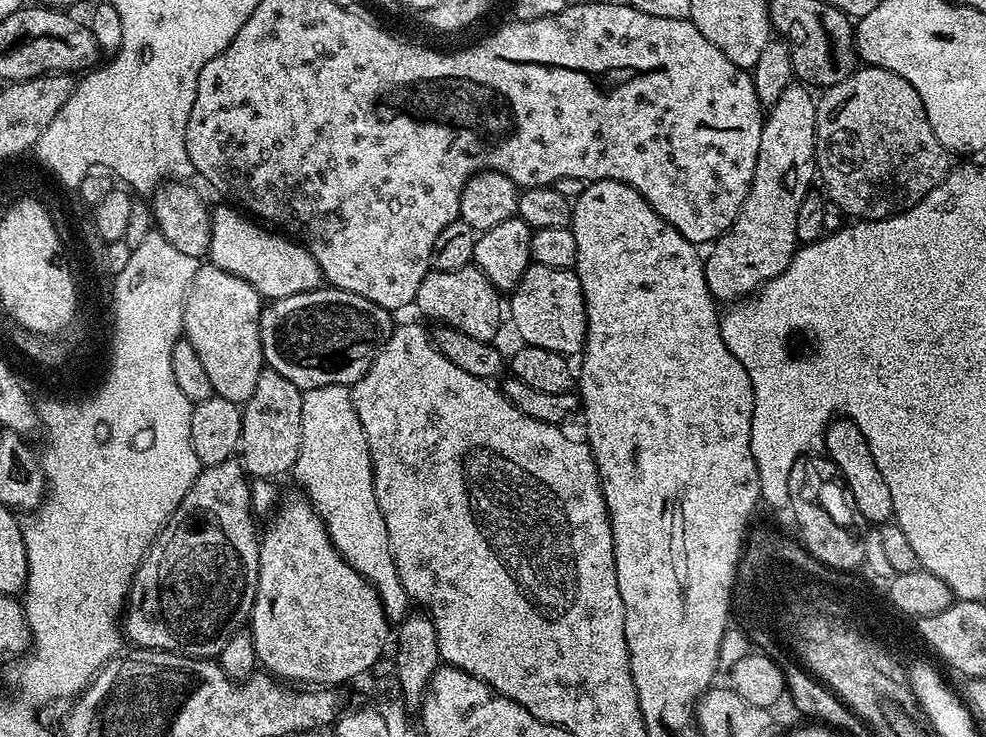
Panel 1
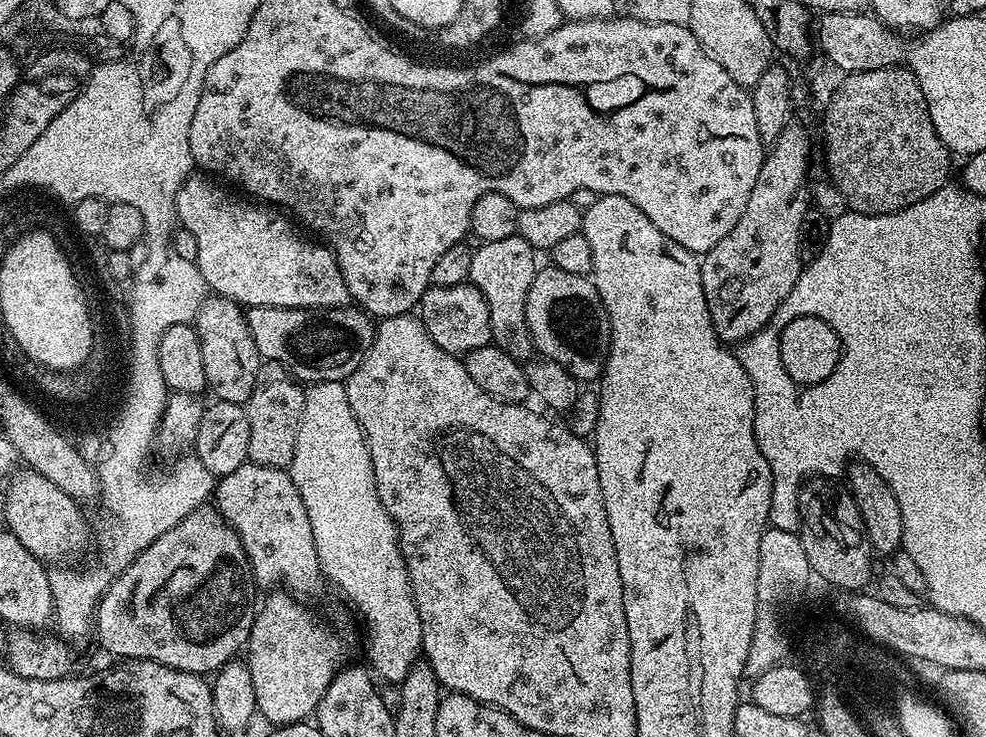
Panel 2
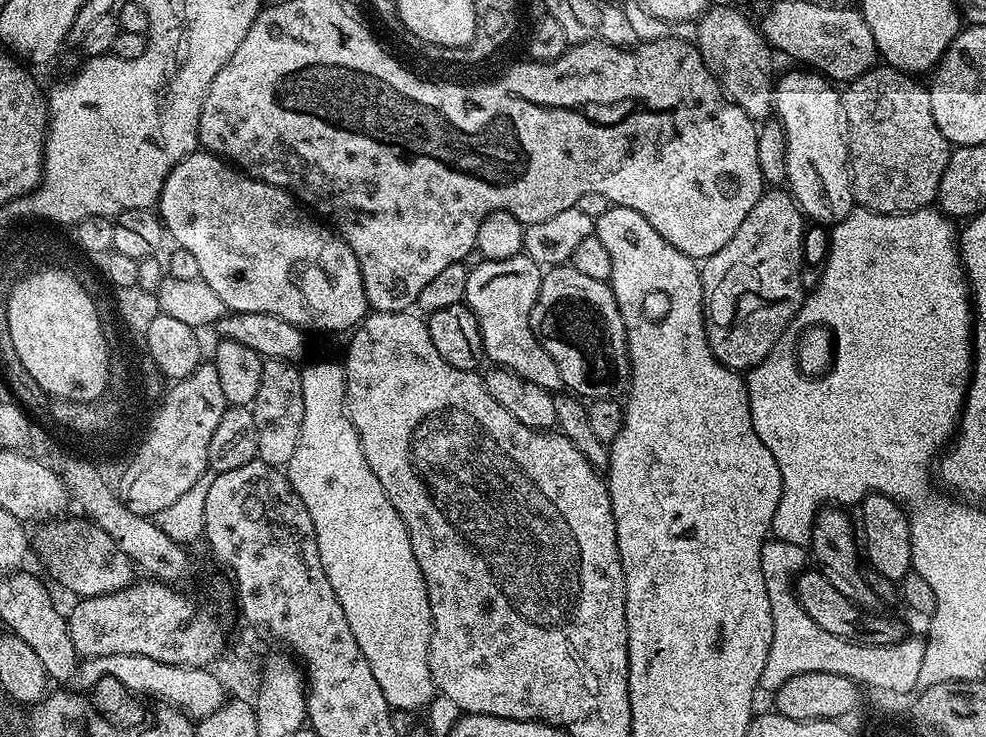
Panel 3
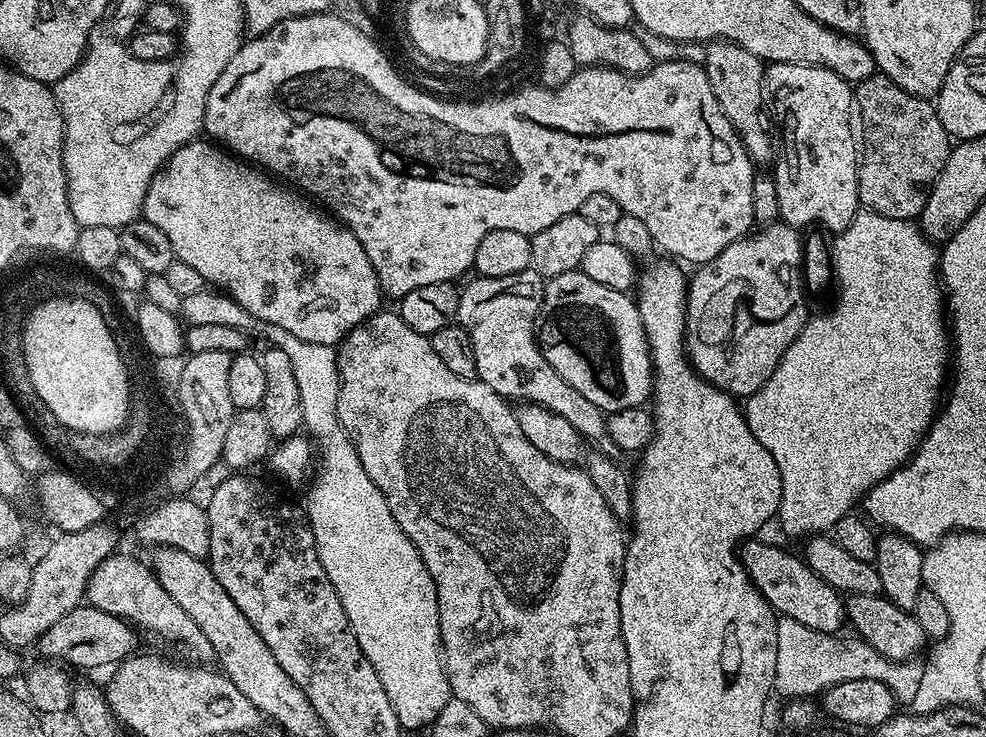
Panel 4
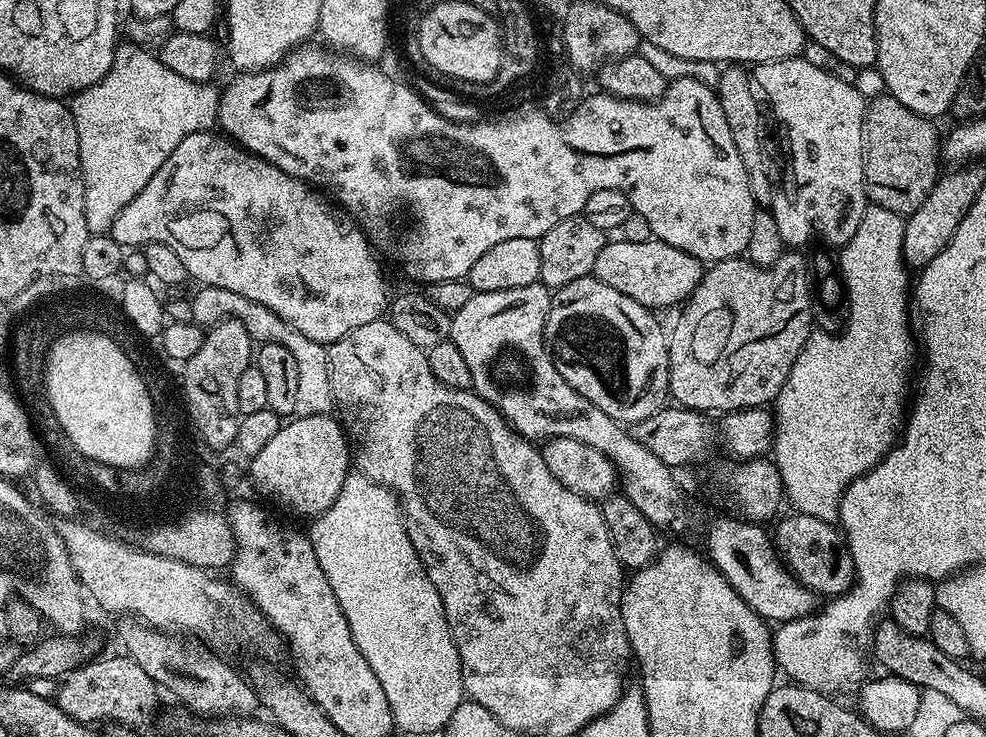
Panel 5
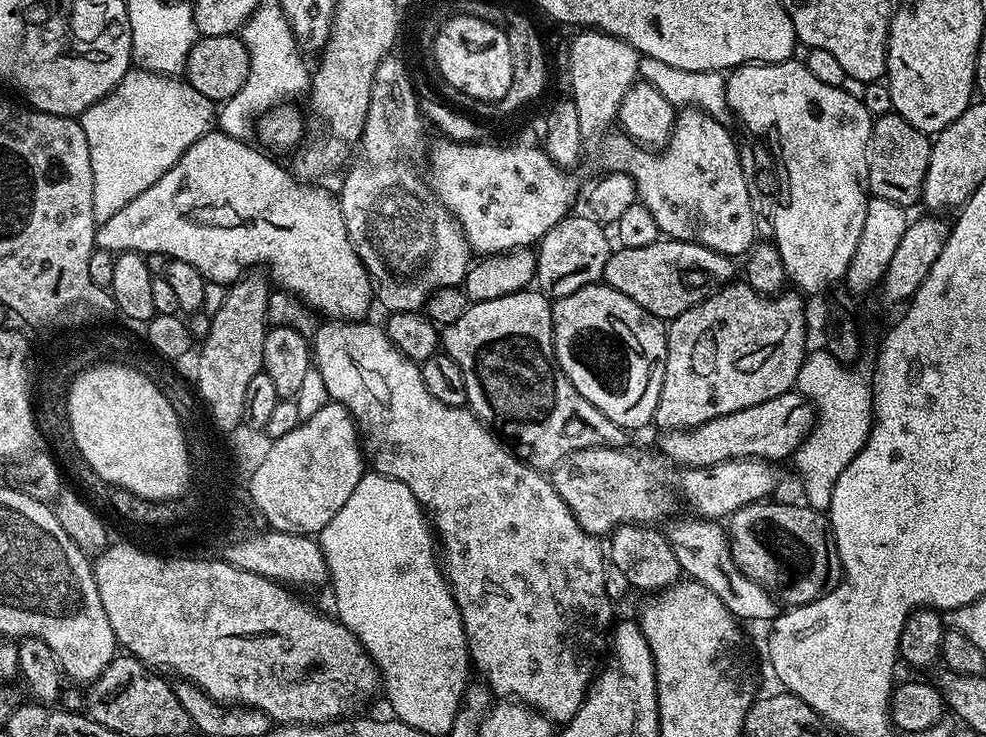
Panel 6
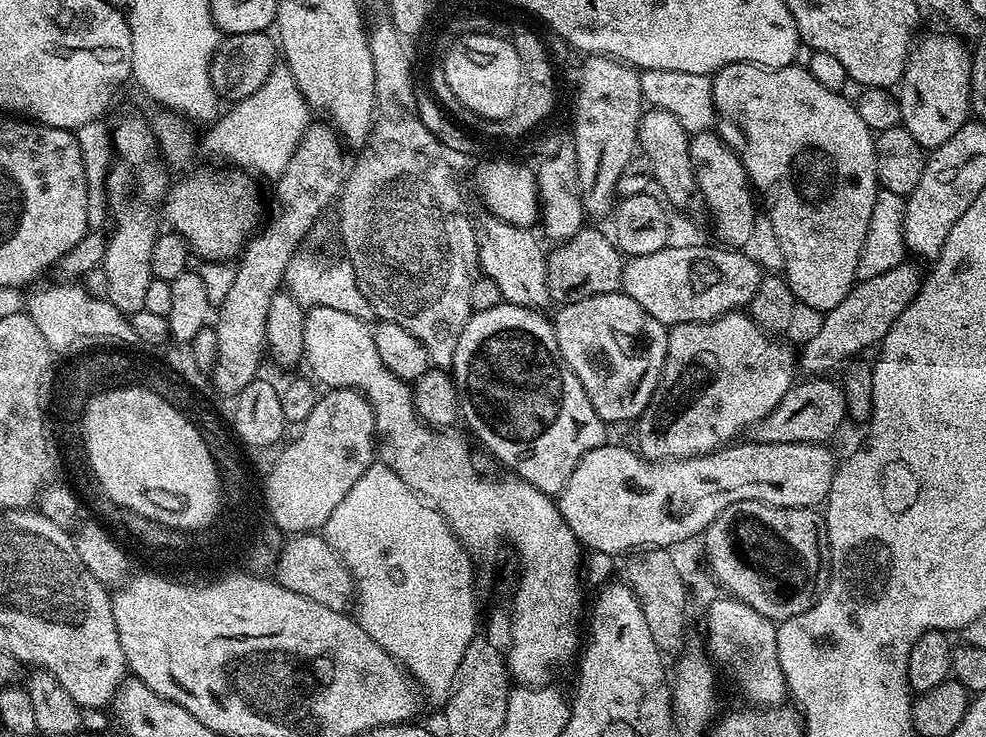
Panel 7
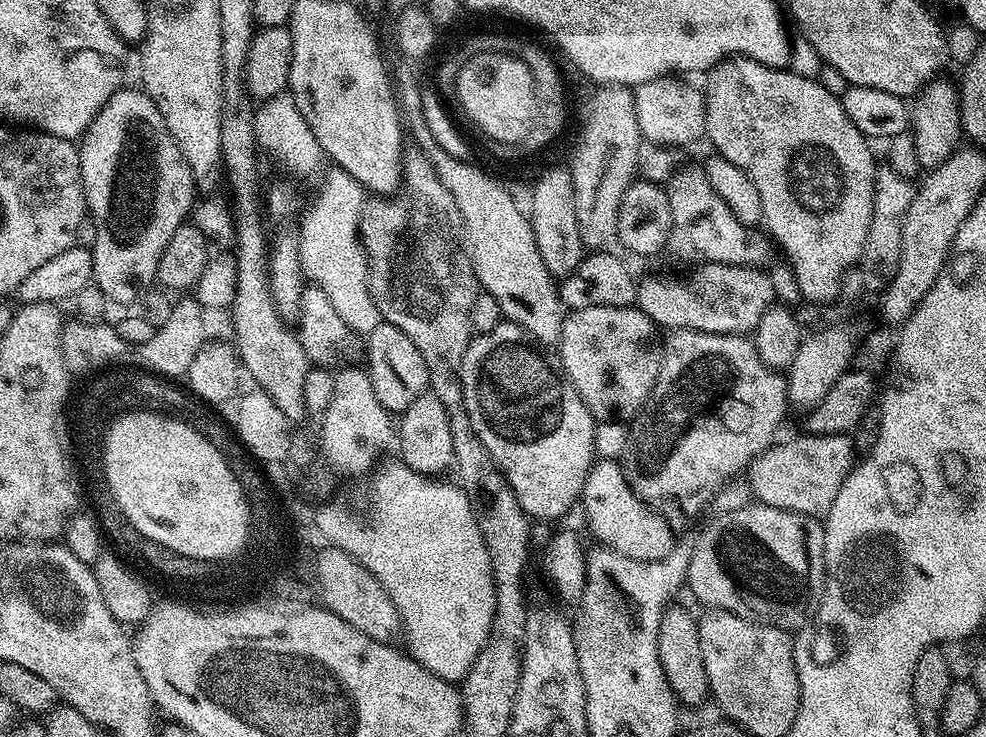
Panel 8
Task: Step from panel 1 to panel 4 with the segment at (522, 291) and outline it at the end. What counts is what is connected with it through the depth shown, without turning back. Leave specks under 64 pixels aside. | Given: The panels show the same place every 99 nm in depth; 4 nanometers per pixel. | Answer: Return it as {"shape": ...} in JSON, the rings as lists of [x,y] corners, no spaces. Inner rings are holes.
{"shape":[[[579,270],[551,277],[544,285],[544,301],[538,317],[538,343],[546,362],[550,362],[550,366],[554,366],[554,370],[558,370],[558,374],[562,374],[562,378],[570,382],[570,386],[574,386],[578,394],[582,394],[582,398],[594,402],[594,406],[598,406],[601,412],[611,414],[618,410],[639,408],[649,403],[652,395],[652,356],[648,353],[648,339],[646,330],[642,326],[642,318],[636,309],[635,299],[629,293],[610,290],[610,286],[602,286],[602,282],[594,282],[594,278],[586,278],[586,274]]]}

